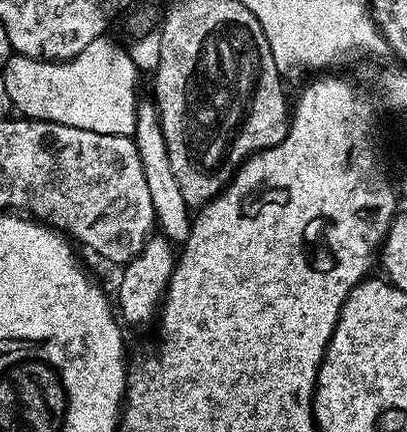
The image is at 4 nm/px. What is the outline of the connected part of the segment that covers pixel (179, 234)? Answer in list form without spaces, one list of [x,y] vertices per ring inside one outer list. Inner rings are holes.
[[[145,98],[138,103],[135,114],[135,128],[131,135],[139,150],[139,162],[143,162],[143,174],[147,178],[147,190],[151,193],[151,206],[160,235],[170,244],[184,244],[191,223],[191,209],[183,202],[183,193],[179,191],[179,182],[175,182],[175,174],[171,170],[171,161],[167,158],[167,140],[163,138],[163,126],[159,122],[159,110],[152,99]]]

